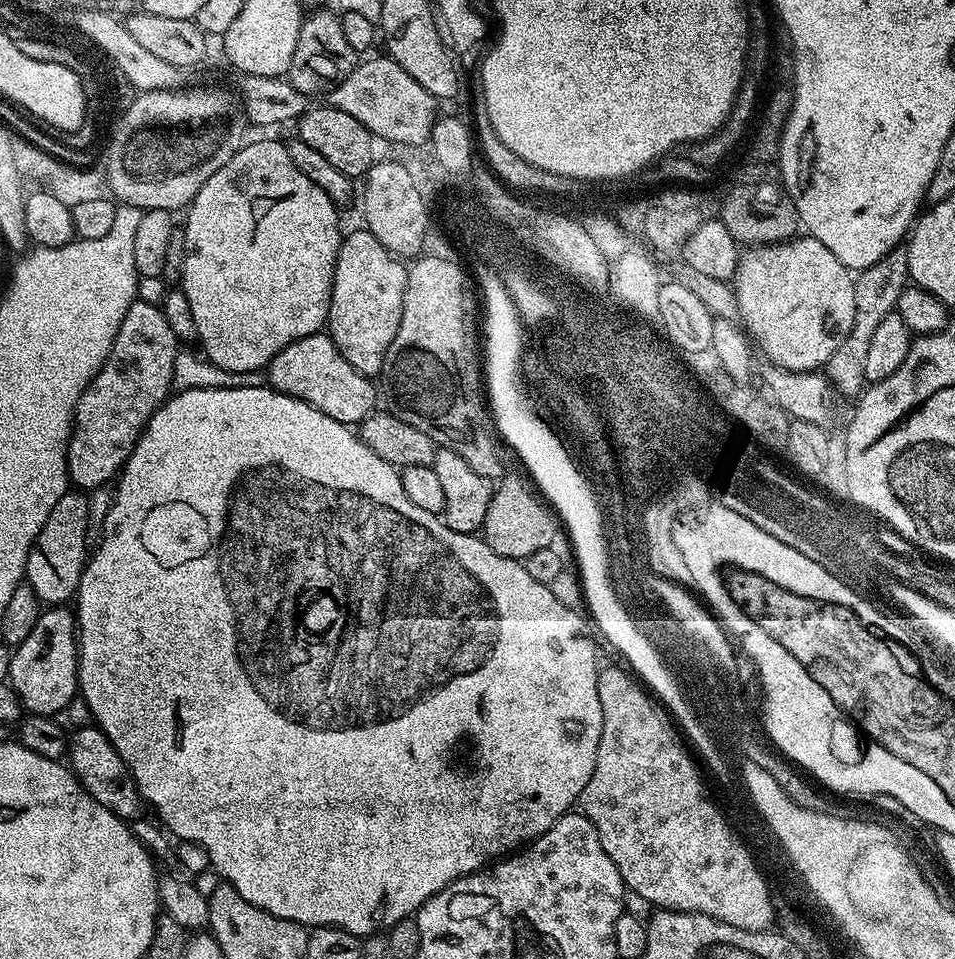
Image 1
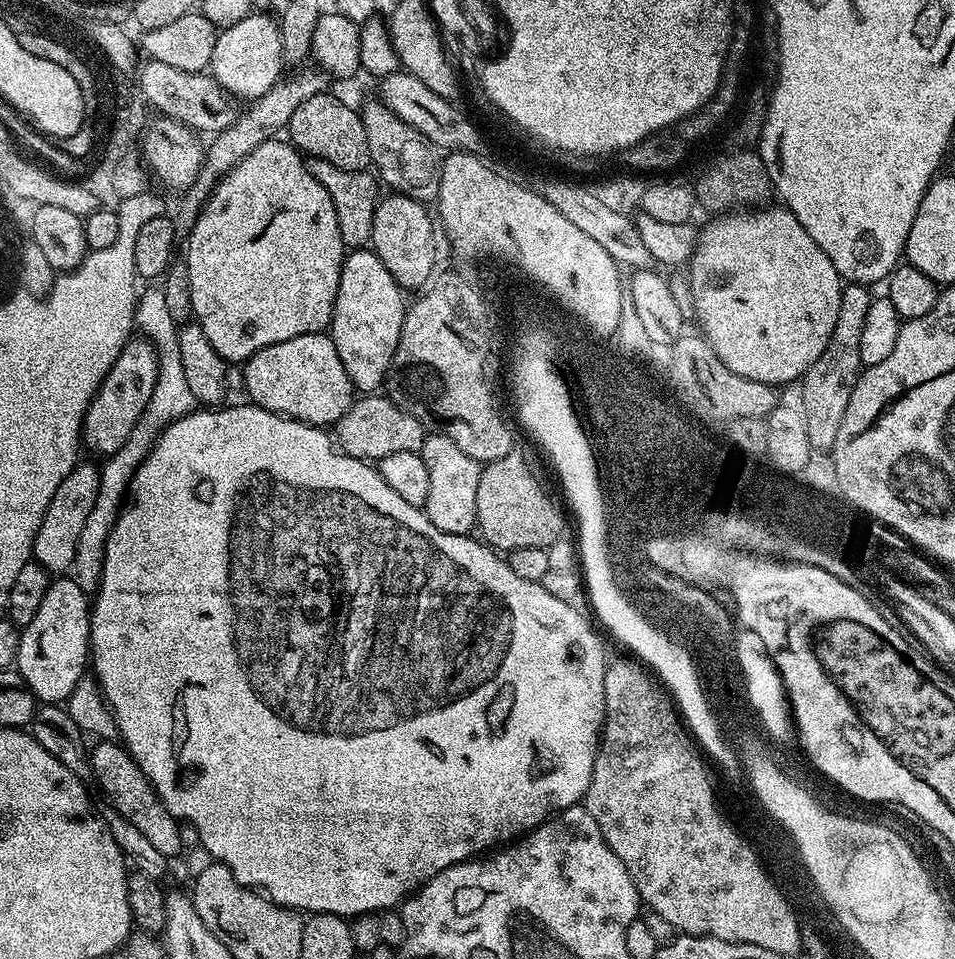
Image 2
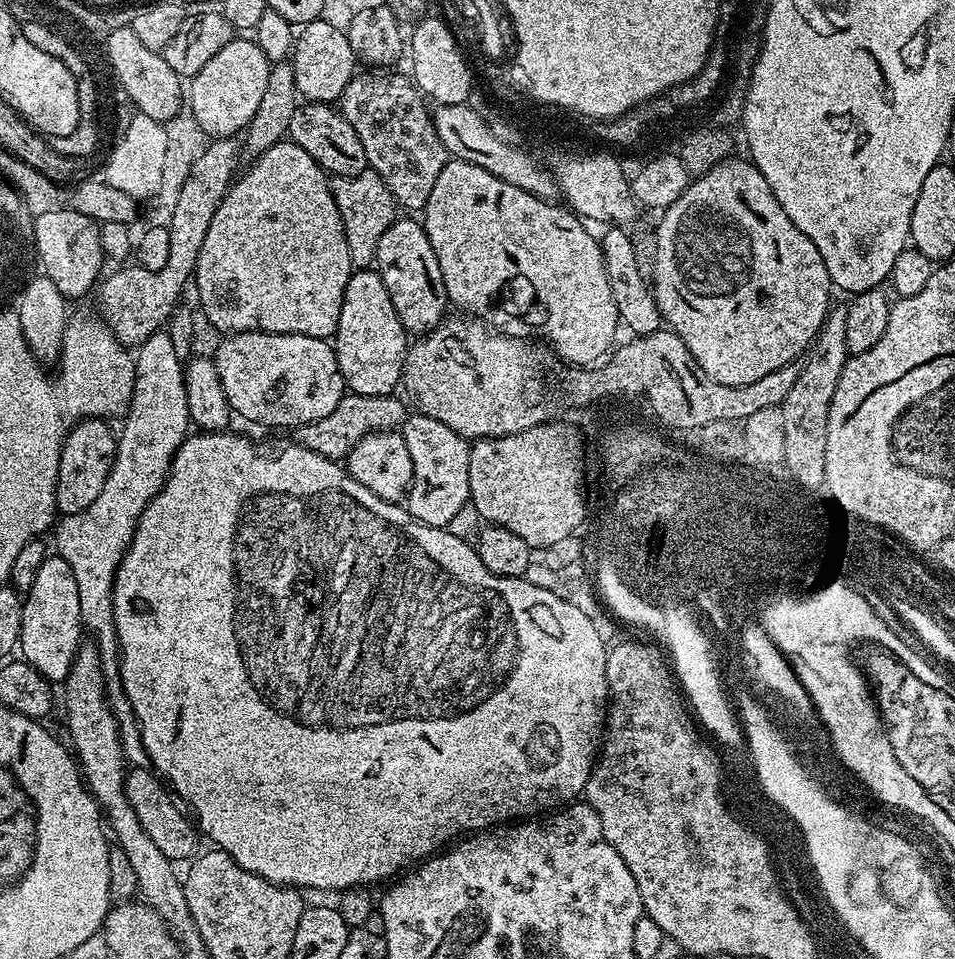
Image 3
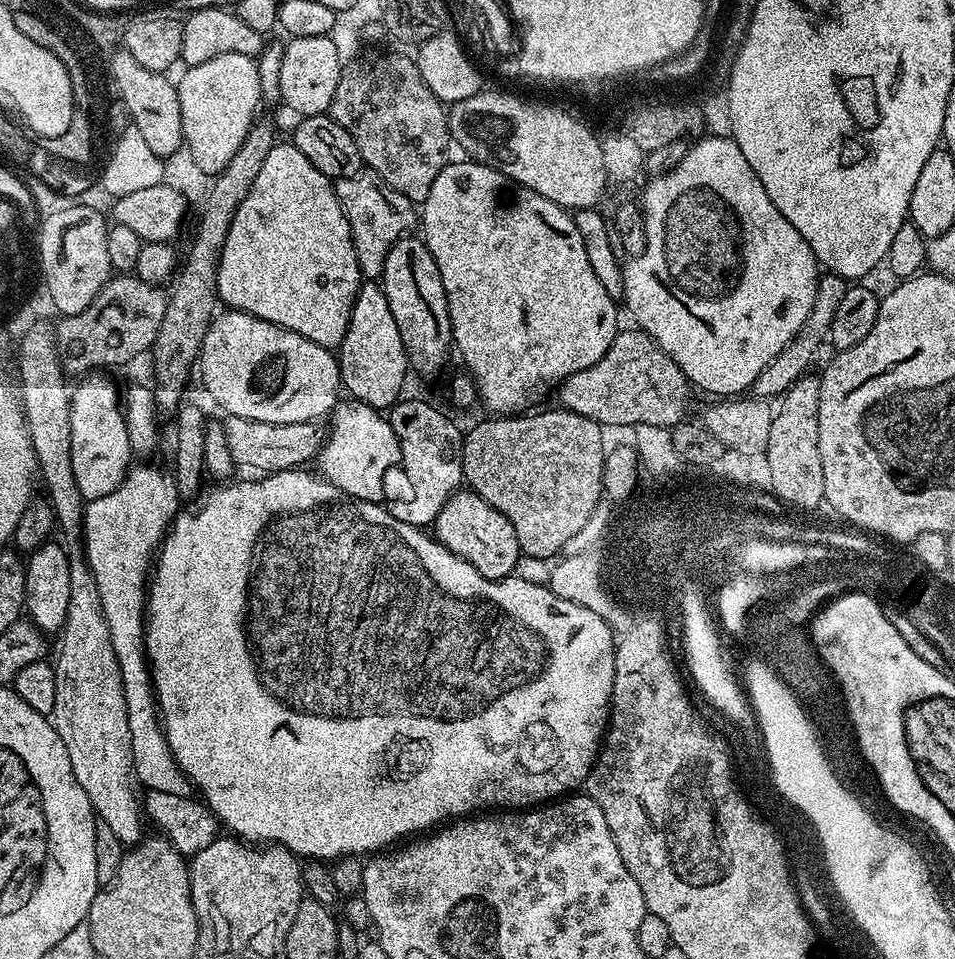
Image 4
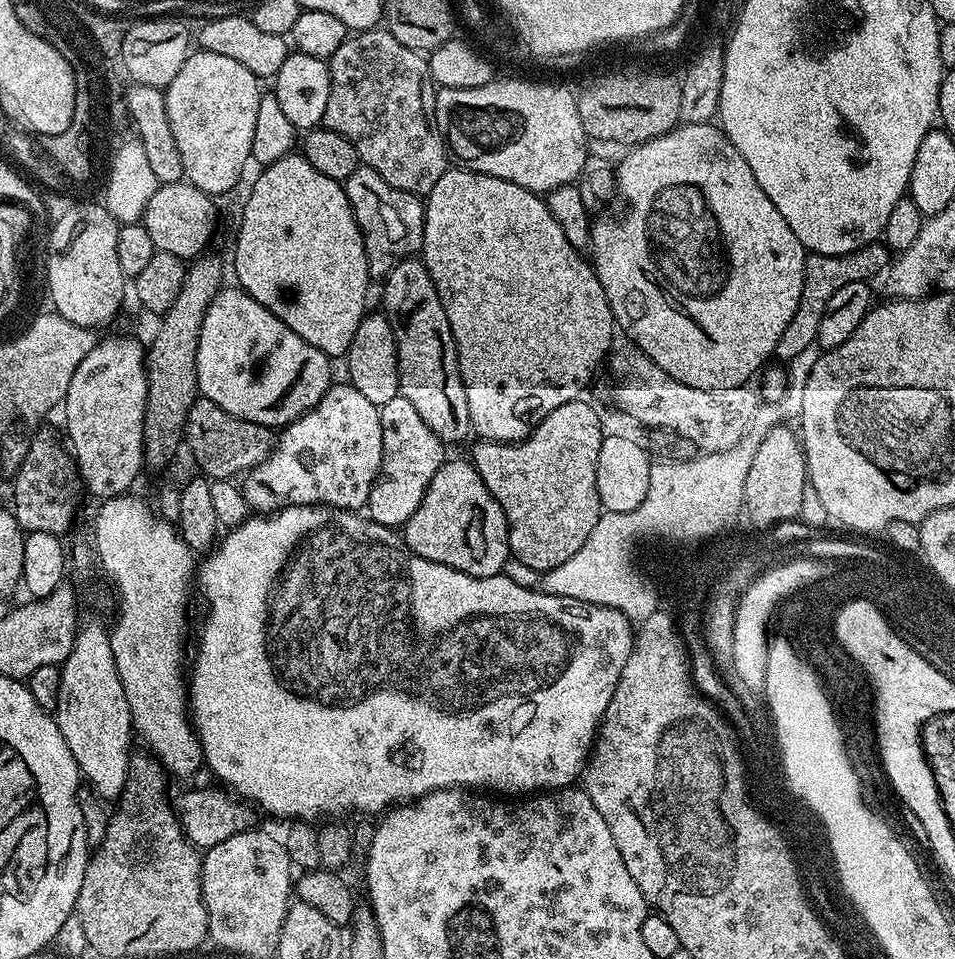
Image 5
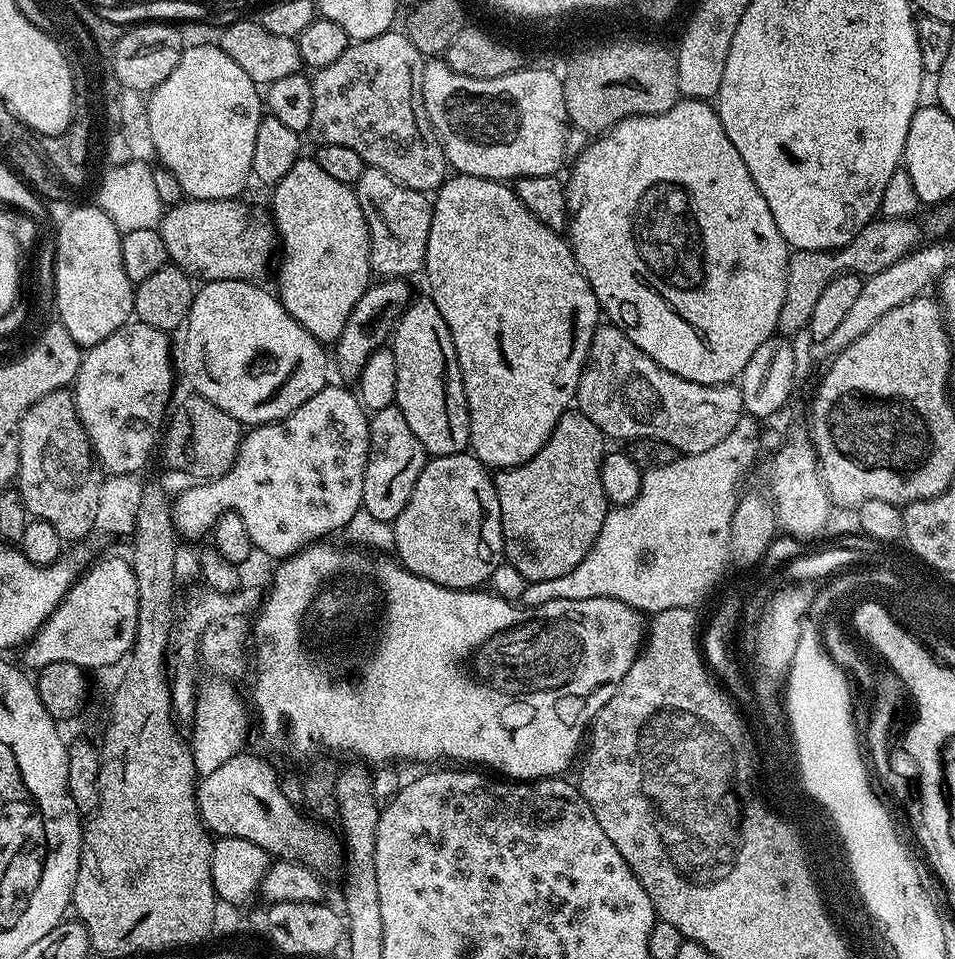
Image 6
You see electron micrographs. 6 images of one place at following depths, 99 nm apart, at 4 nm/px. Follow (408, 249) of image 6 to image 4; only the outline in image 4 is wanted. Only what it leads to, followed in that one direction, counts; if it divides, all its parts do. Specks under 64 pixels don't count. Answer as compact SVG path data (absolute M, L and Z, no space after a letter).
M367 166L361 168L358 174L354 174L350 178L342 178L335 181L334 187L338 202L346 214L346 222L350 222L350 234L354 242L354 254L358 258L360 275L368 282L379 281L383 277L386 258L390 254L390 250L399 240L404 239L405 236L413 231L412 227L415 224L417 227L417 205L410 198L398 194L398 190L394 190L394 186L390 186L374 169Z

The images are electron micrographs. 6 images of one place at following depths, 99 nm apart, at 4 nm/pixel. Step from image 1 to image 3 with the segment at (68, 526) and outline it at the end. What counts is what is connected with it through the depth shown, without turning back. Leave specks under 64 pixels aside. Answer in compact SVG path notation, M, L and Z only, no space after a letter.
M85 418L74 425L64 439L56 483L56 511L60 516L73 516L86 510L86 506L98 498L102 486L106 486L110 466L116 457L117 438L117 433L108 429L108 424L104 418Z

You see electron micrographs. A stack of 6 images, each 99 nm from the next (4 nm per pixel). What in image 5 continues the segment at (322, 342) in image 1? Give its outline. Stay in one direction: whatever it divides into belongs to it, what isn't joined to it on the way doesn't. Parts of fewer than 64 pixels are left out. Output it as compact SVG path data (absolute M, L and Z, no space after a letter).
M239 286L228 287L221 287L220 293L212 299L206 310L206 318L202 318L202 330L198 338L198 362L196 363L198 370L196 386L199 395L205 400L214 402L222 410L226 410L226 414L234 414L246 422L265 424L267 428L273 430L283 429L285 424L293 424L298 417L309 412L324 397L326 390L332 387L334 383L334 377L332 377L333 361L326 354L322 354L322 350L310 346L310 342L298 338L298 334L294 334L294 330L290 330L290 326L286 326L286 322L282 322L274 314L270 314L270 310L266 310L266 306L262 306L262 302L254 302L254 298L250 298L250 294L243 292Z

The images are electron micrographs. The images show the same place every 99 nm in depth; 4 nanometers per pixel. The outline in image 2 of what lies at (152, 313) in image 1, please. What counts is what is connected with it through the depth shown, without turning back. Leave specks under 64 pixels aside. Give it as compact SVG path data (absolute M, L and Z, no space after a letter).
M147 338L136 339L129 339L120 351L84 415L83 447L97 452L100 458L107 458L122 450L122 442L130 438L130 430L134 430L138 418L146 408L146 402L150 402L154 394L154 382L158 382L156 348Z

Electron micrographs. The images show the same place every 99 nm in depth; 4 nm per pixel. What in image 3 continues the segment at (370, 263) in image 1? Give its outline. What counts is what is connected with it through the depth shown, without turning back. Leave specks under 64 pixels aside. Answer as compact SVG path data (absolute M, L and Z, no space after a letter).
M375 270L353 271L350 282L346 282L342 314L338 314L334 337L336 361L345 389L353 396L393 395L402 384L409 343L409 333L405 332L394 310L394 302L390 302L390 294L386 294L380 273Z

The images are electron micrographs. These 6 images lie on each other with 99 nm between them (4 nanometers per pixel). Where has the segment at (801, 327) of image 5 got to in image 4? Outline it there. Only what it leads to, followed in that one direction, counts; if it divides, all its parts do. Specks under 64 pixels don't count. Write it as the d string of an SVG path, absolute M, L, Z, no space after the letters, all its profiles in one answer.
M821 275L820 279L816 281L814 306L810 306L810 318L806 318L802 330L798 330L798 334L788 343L786 350L782 350L782 354L778 354L778 358L774 358L774 362L770 362L770 366L766 366L766 370L762 370L762 374L758 374L758 378L752 383L750 389L753 397L783 397L788 388L794 386L794 382L811 369L808 367L811 366L812 359L819 354L820 347L829 343L834 322L834 310L838 310L838 302L842 302L845 287L846 281L840 276Z

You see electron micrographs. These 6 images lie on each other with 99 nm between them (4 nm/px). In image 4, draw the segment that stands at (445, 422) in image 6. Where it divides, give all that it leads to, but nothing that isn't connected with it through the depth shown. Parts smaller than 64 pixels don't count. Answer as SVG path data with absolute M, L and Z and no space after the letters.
M409 234L390 250L382 277L386 302L390 302L390 314L398 322L404 349L413 373L436 376L448 360L448 348L453 347L452 323L446 302L446 290L438 274L438 266L424 244L423 239Z

